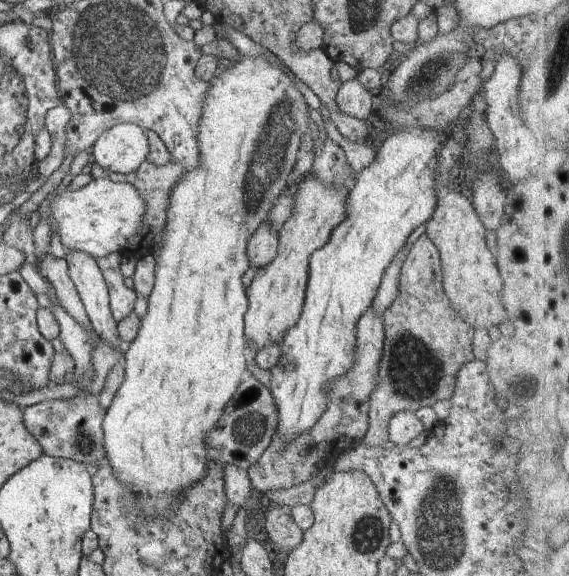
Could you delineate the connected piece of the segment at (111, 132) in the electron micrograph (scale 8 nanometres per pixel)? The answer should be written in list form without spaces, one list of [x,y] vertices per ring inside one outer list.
[[[124,122],[104,131],[89,152],[91,161],[98,163],[107,175],[114,172],[126,175],[136,171],[140,164],[147,159],[149,143],[145,130],[136,124]]]

